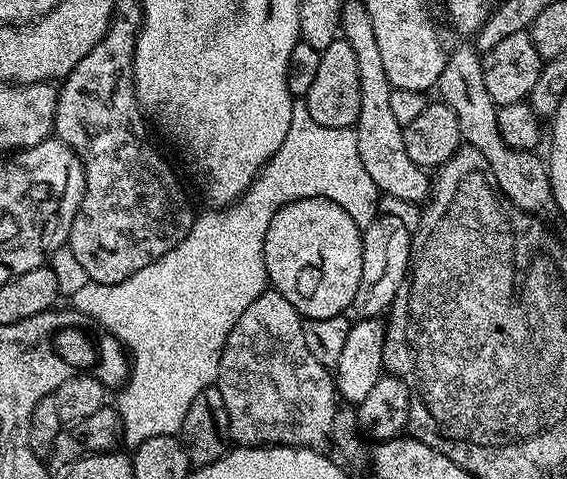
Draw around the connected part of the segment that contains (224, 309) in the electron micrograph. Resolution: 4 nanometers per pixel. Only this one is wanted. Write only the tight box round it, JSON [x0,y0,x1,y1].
[69,99,380,451]

